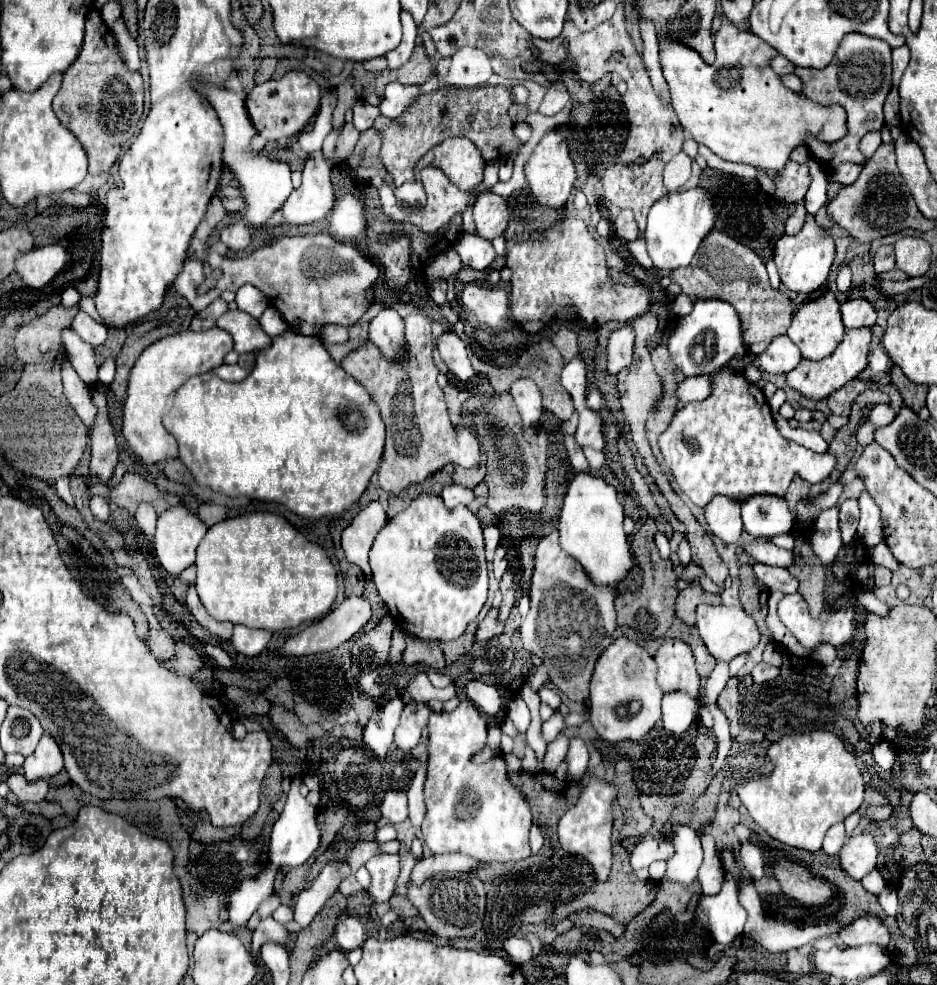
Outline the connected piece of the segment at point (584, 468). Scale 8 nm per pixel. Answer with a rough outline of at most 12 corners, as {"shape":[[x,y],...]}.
{"shape":[[574,436],[564,438],[574,472],[590,470],[582,448]]}

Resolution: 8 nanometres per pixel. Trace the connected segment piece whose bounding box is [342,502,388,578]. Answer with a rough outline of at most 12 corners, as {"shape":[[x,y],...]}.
{"shape":[[370,502],[342,532],[346,560],[370,576],[368,552],[388,516]]}

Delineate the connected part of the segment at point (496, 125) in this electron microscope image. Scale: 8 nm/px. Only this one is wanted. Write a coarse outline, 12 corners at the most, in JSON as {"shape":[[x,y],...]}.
{"shape":[[502,86],[438,88],[376,118],[396,186],[440,140],[466,136],[486,162],[522,144]]}

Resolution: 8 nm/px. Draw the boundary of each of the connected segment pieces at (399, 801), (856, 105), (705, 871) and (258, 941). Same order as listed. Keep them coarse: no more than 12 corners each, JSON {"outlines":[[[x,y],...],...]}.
{"outlines":[[[388,792],[382,816],[392,824],[408,818],[404,792]],[[846,34],[826,68],[796,68],[804,96],[842,104],[848,136],[808,140],[822,166],[864,164],[864,134],[884,126],[892,48]],[[702,836],[704,862],[698,880],[702,896],[722,886],[722,862],[712,836]],[[272,916],[264,918],[252,936],[252,954],[264,942],[284,944],[286,928]]]}

